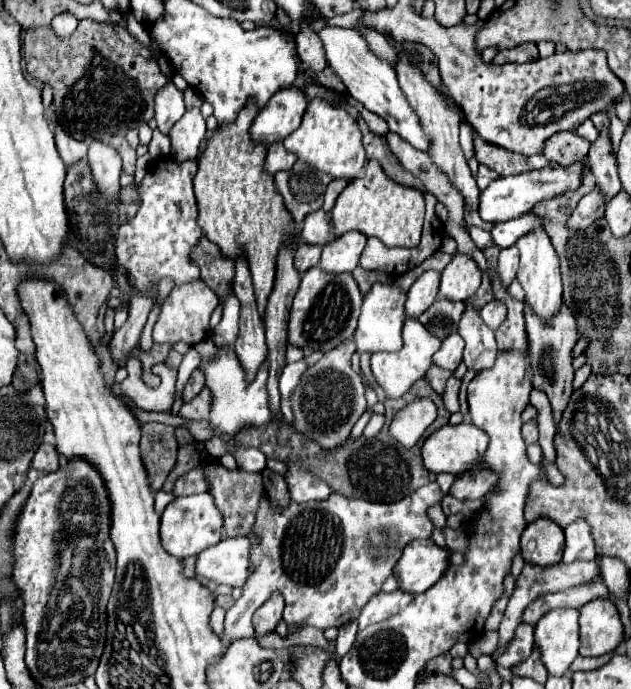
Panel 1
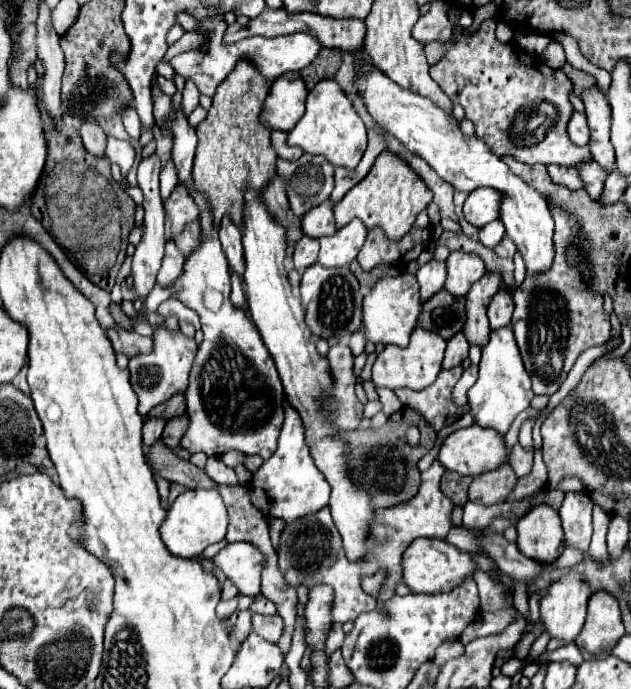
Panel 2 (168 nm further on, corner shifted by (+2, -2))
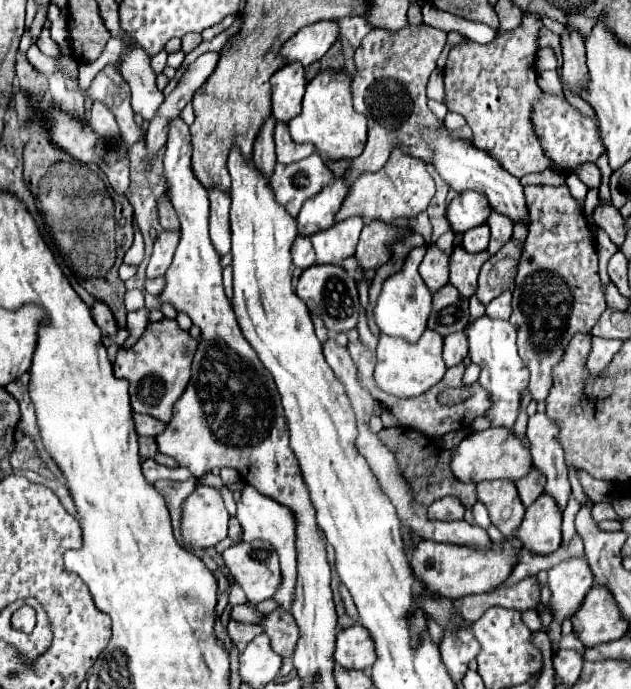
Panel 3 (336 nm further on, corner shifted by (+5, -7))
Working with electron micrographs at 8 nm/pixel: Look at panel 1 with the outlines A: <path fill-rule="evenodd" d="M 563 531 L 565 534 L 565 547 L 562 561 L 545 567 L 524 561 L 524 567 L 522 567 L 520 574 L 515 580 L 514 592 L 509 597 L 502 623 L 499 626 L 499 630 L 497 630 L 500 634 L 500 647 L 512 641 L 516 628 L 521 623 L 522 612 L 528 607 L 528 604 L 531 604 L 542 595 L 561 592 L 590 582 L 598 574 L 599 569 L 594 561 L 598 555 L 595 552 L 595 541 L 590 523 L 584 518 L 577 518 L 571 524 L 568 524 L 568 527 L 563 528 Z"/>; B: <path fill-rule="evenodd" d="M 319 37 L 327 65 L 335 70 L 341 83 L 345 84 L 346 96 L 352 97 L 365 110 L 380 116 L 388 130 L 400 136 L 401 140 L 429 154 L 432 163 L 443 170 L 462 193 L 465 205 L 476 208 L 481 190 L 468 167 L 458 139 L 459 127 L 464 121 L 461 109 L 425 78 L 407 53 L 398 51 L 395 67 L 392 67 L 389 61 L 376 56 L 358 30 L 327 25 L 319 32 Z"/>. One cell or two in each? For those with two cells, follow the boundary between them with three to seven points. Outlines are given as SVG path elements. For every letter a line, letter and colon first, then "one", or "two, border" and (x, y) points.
A: two, border (593, 560), (588, 558), (575, 559), (569, 562), (562, 561)
B: two, border (395, 67), (394, 71), (398, 85), (419, 118), (423, 130), (430, 137), (429, 153)

